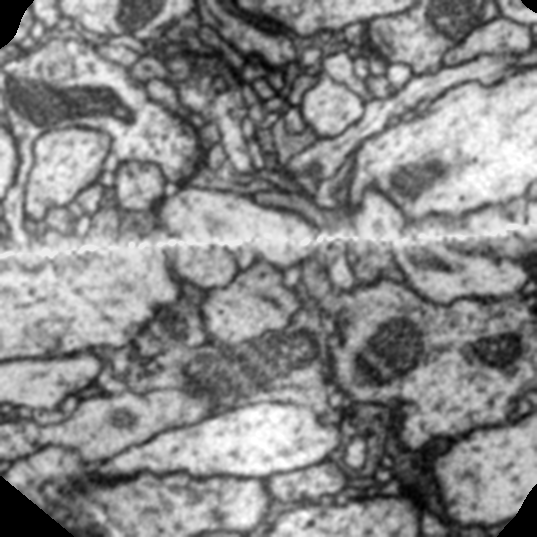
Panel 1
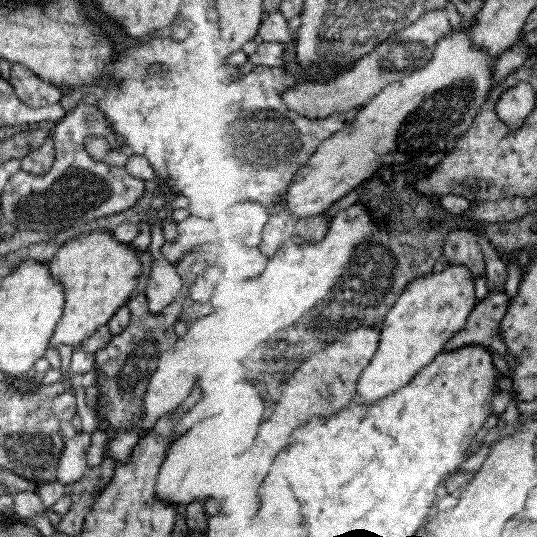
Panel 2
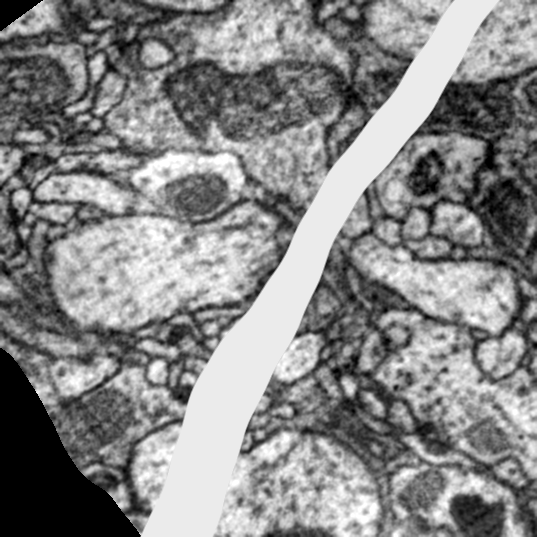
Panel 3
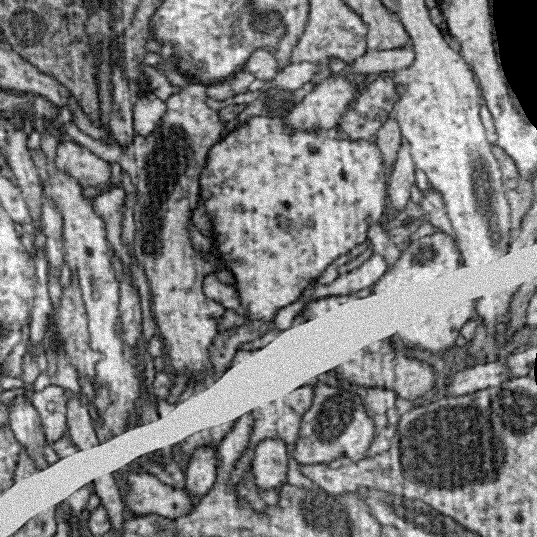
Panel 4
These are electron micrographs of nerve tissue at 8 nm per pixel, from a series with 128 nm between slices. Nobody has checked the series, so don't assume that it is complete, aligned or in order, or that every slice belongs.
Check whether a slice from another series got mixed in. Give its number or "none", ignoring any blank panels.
4

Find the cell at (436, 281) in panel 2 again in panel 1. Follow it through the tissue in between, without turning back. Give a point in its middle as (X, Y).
(254, 442)

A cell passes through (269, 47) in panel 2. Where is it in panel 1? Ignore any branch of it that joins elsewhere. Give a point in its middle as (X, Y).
(338, 68)

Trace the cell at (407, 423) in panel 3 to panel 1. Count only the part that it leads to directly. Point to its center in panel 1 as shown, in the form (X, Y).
(161, 91)

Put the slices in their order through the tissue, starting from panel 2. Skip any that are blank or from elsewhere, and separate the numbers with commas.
2, 1, 3

